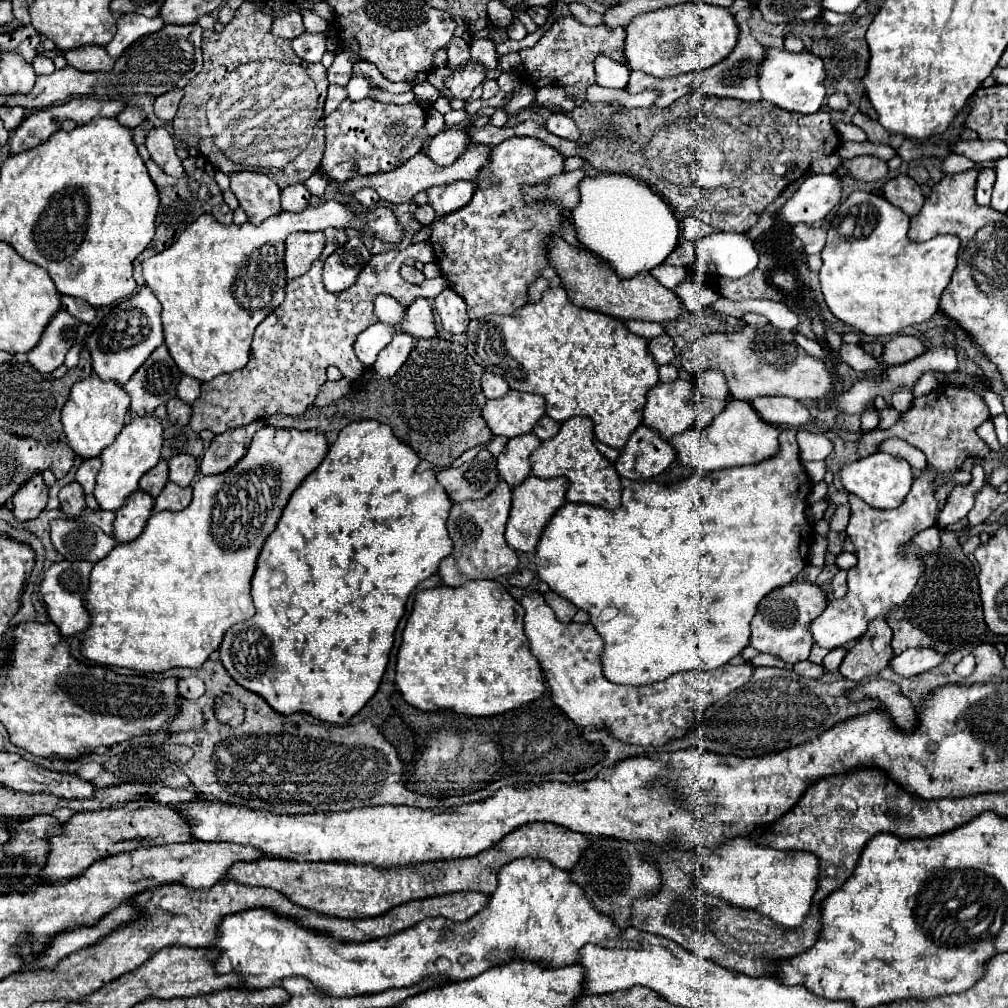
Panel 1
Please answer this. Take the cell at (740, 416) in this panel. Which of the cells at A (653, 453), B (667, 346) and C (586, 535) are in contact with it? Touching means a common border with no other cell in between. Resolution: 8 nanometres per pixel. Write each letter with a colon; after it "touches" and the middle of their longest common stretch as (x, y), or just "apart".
A: touches (674, 448)
B: apart
C: touches (745, 464)

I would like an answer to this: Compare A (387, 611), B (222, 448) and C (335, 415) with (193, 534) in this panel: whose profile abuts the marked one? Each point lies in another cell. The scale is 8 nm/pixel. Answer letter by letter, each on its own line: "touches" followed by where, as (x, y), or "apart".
A: touches (262, 548)
B: touches (238, 461)
C: touches (299, 429)

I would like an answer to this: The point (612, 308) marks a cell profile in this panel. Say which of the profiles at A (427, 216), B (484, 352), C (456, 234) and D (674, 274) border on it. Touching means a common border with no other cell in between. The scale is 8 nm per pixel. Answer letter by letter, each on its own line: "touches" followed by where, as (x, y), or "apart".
A: apart
B: touches (586, 307)
C: touches (545, 246)
D: touches (660, 283)

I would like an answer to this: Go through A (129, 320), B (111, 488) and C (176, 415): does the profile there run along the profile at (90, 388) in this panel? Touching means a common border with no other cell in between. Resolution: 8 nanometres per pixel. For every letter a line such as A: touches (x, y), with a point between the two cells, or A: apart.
A: touches (107, 380)
B: touches (113, 441)
C: apart

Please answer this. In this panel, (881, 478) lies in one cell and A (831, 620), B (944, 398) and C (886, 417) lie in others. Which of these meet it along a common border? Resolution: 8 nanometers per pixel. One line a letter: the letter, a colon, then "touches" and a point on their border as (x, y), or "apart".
A: touches (879, 508)
B: touches (866, 455)
C: apart

